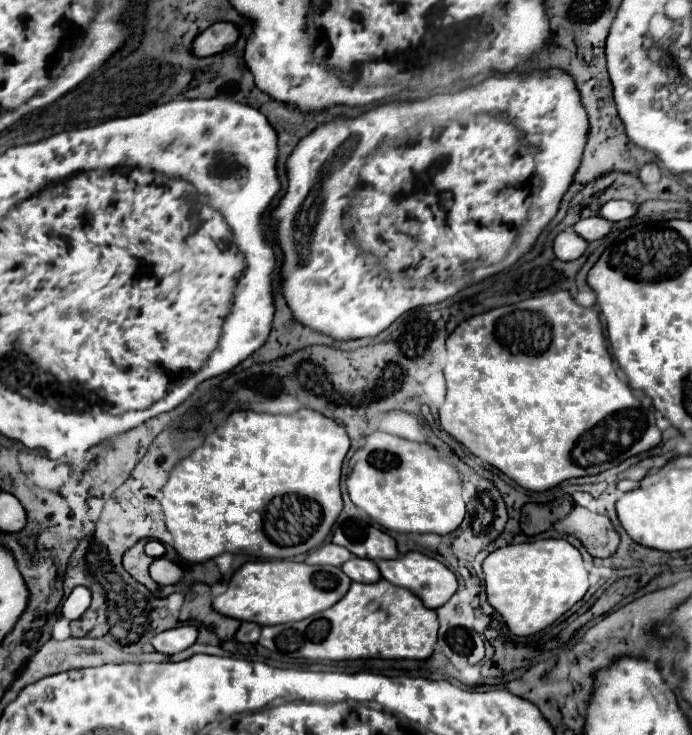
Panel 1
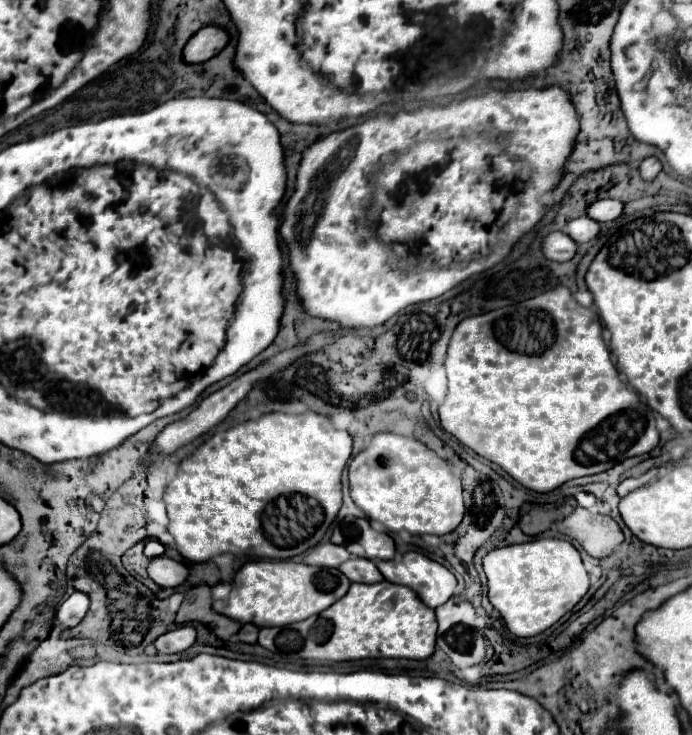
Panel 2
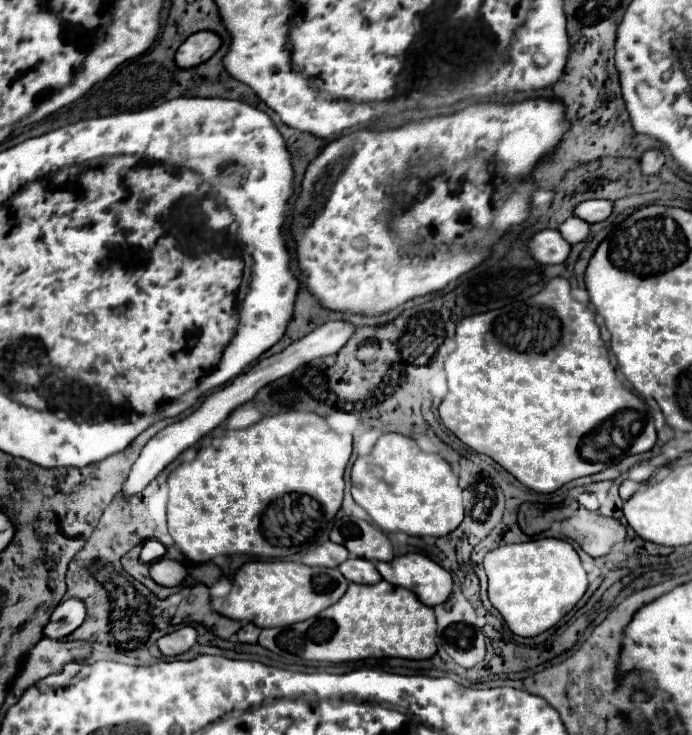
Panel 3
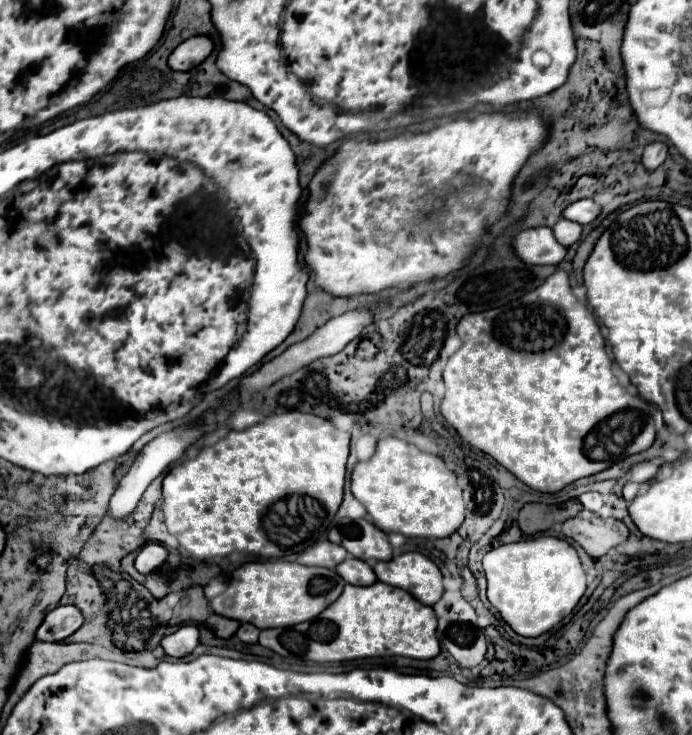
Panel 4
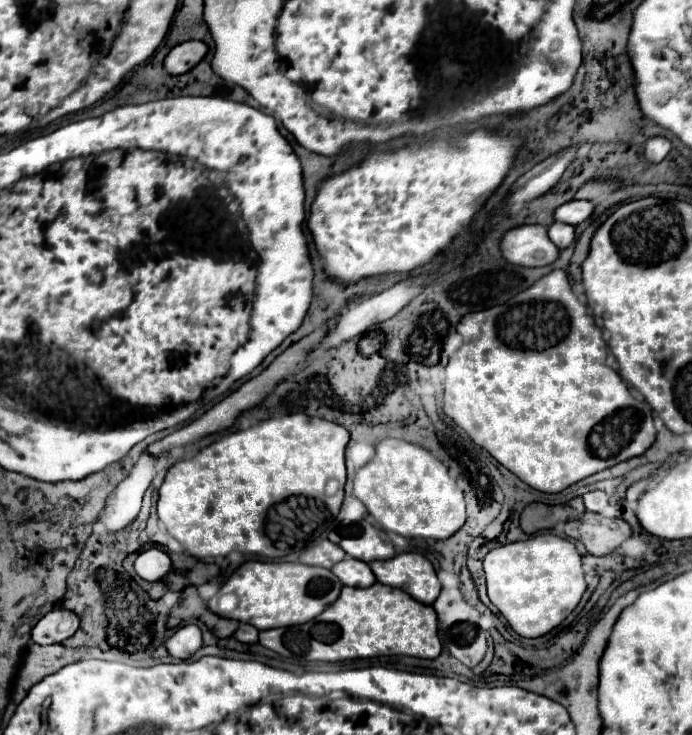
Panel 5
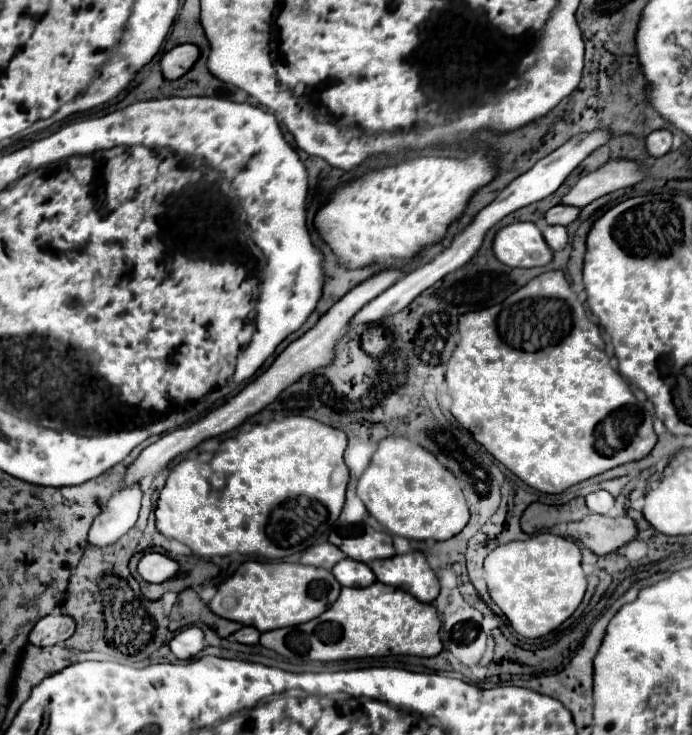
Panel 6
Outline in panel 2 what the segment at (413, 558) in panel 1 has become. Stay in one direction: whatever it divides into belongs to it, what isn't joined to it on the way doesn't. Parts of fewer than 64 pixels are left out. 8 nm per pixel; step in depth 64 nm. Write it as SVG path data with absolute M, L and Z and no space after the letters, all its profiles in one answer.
M406 552L398 562L374 560L374 564L388 582L412 588L430 608L442 606L456 590L454 574L420 552Z

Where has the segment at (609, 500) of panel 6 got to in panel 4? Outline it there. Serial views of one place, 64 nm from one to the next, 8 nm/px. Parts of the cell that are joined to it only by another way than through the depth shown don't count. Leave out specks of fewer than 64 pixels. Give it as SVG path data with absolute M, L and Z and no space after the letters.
M586 492L580 496L580 502L584 504L586 510L592 510L592 512L598 512L602 508L602 496L598 492Z

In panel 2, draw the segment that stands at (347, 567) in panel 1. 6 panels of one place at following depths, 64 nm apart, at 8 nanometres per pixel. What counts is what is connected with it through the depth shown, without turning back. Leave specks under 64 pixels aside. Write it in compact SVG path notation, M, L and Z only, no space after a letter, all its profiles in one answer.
M350 558L346 560L340 570L352 580L352 582L364 582L364 584L374 584L374 582L382 582L384 576L380 574L380 570L376 568L376 564L368 558Z

